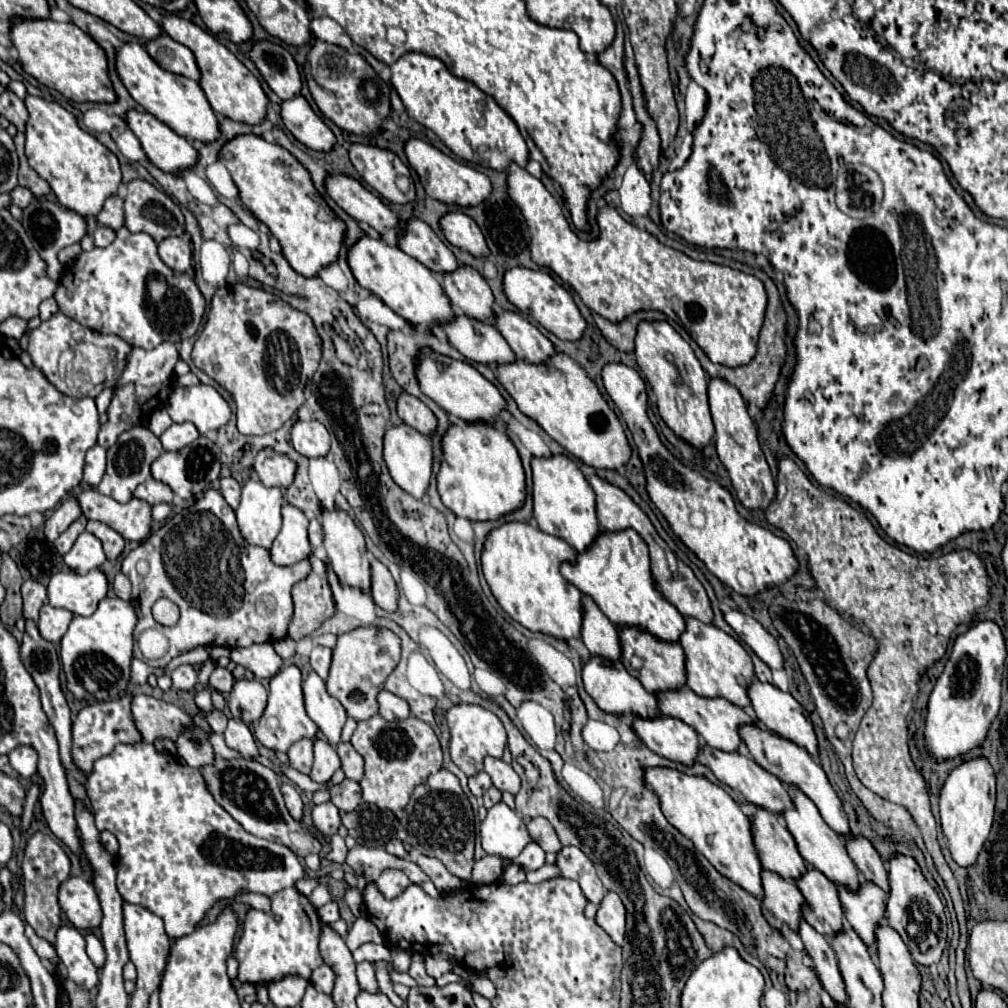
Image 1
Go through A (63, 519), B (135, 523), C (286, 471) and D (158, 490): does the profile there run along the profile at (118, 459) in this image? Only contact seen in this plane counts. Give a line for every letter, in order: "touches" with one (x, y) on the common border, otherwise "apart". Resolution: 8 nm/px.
A: apart
B: touches (112, 497)
C: apart
D: touches (138, 485)

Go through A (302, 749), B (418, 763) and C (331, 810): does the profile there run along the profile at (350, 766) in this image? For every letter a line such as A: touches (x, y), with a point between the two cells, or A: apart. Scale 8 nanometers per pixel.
A: apart
B: touches (361, 756)
C: apart

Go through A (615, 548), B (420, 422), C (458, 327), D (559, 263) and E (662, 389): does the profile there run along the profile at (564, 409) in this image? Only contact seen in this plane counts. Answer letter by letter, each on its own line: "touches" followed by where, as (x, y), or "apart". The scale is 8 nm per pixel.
A: apart
B: apart
C: touches (504, 363)
D: apart
E: apart

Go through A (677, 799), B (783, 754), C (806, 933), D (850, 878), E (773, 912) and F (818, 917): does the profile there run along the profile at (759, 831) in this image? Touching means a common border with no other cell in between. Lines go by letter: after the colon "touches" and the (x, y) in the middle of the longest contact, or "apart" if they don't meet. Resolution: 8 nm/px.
A: touches (754, 843)
B: apart
C: apart
D: touches (795, 840)
E: touches (779, 875)
F: touches (803, 874)

